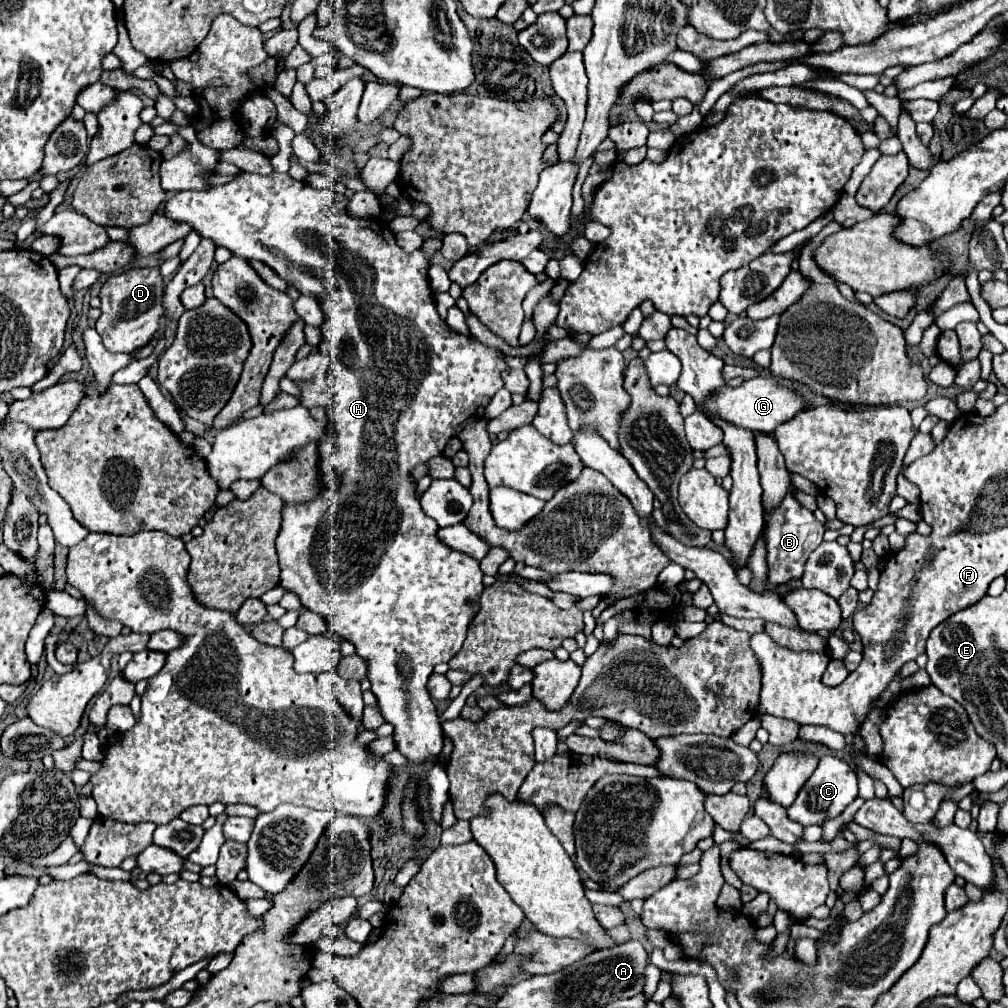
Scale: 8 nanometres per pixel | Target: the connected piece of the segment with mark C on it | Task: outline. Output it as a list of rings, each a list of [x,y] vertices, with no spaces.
[[[822,756],[818,768],[814,770],[814,774],[808,778],[808,782],[802,786],[802,790],[798,792],[798,798],[794,800],[794,804],[788,808],[788,816],[802,824],[802,826],[810,826],[810,824],[822,824],[828,818],[836,818],[838,814],[842,814],[842,810],[858,796],[858,780],[856,774],[852,770],[850,764],[846,764],[842,758],[838,756]]]

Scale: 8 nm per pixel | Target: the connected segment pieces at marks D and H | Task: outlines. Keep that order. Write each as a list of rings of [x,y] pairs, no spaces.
[[[130,268],[122,274],[108,278],[100,290],[102,316],[96,330],[110,352],[134,352],[148,344],[158,332],[160,318],[164,316],[164,278],[160,268]]]
[[[242,172],[240,178],[232,180],[226,186],[214,186],[206,192],[178,192],[176,196],[172,196],[166,202],[166,216],[178,222],[188,222],[202,238],[212,238],[216,246],[224,246],[228,248],[234,256],[238,258],[246,258],[246,260],[260,260],[266,266],[270,266],[278,276],[282,276],[290,286],[294,286],[300,294],[306,296],[314,296],[318,300],[324,300],[322,296],[326,296],[328,302],[328,314],[344,314],[344,334],[342,338],[324,338],[318,346],[318,350],[330,358],[330,382],[334,388],[334,410],[330,412],[330,422],[332,428],[326,432],[326,436],[320,440],[318,444],[318,454],[320,454],[320,480],[322,480],[322,496],[324,498],[314,498],[310,502],[302,502],[302,504],[284,504],[282,506],[282,526],[276,538],[276,552],[280,558],[280,566],[282,566],[282,574],[280,574],[280,586],[284,586],[286,590],[294,592],[302,606],[314,614],[320,614],[326,624],[342,638],[346,638],[348,642],[352,642],[356,646],[356,654],[360,658],[364,658],[368,662],[368,680],[372,684],[372,692],[378,700],[378,708],[382,712],[382,716],[386,718],[386,722],[390,722],[394,726],[394,740],[396,740],[396,748],[410,760],[408,766],[412,768],[424,768],[426,760],[430,756],[438,756],[444,748],[444,736],[442,736],[442,728],[440,728],[440,720],[436,714],[436,708],[432,704],[430,694],[426,694],[426,682],[434,670],[434,666],[438,662],[450,662],[450,658],[462,648],[462,642],[466,638],[466,630],[468,624],[472,622],[472,618],[478,614],[480,610],[480,596],[484,590],[482,584],[482,572],[480,572],[480,562],[450,550],[446,544],[440,542],[440,538],[436,536],[438,532],[438,524],[428,518],[422,508],[420,508],[420,500],[416,494],[416,482],[412,478],[412,470],[416,464],[426,462],[438,454],[444,452],[444,446],[456,438],[462,428],[472,422],[472,420],[480,420],[484,418],[484,408],[490,402],[490,398],[496,394],[496,390],[500,390],[502,378],[500,372],[506,368],[506,362],[502,360],[502,352],[488,348],[484,344],[480,344],[476,338],[468,338],[462,336],[454,330],[450,330],[446,324],[442,324],[438,312],[436,312],[436,300],[432,296],[430,284],[428,284],[428,268],[430,264],[426,262],[426,256],[416,250],[412,254],[406,254],[394,240],[394,234],[390,232],[390,228],[386,228],[386,224],[378,218],[350,218],[346,214],[346,202],[348,198],[344,198],[342,194],[336,194],[334,190],[316,190],[306,182],[298,182],[294,178],[290,178],[288,174],[268,174],[268,176],[260,176],[260,174],[248,174]]]

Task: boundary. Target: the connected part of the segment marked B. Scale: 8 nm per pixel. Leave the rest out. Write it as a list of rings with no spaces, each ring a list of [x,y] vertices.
[[[788,488],[788,494],[782,498],[782,502],[774,510],[764,512],[762,536],[766,542],[768,582],[770,584],[786,584],[786,582],[798,580],[802,576],[806,558],[822,542],[824,524],[820,524],[808,508],[800,506],[800,502],[794,498],[794,488]]]

